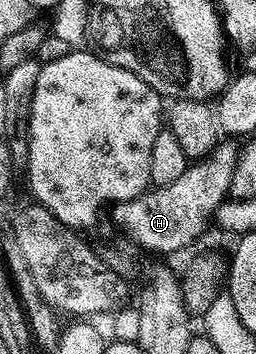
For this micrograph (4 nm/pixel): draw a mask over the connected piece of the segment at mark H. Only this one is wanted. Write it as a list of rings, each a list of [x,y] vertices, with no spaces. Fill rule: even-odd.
[[[223,139],[205,159],[191,163],[167,188],[151,187],[136,198],[113,205],[112,211],[126,220],[129,237],[142,250],[150,252],[178,252],[202,236],[211,221],[215,209],[226,201],[232,186],[232,170],[240,148],[233,139]],[[235,144],[235,145],[234,145]]]

